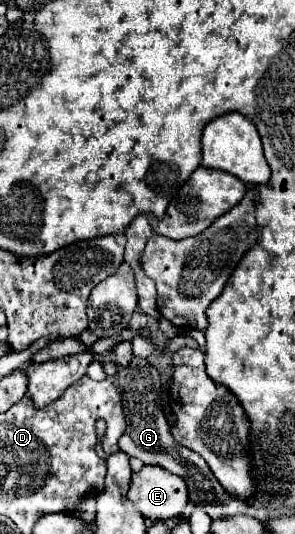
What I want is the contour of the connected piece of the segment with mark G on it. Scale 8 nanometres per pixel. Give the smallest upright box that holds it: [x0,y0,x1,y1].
[119,360,233,506]

